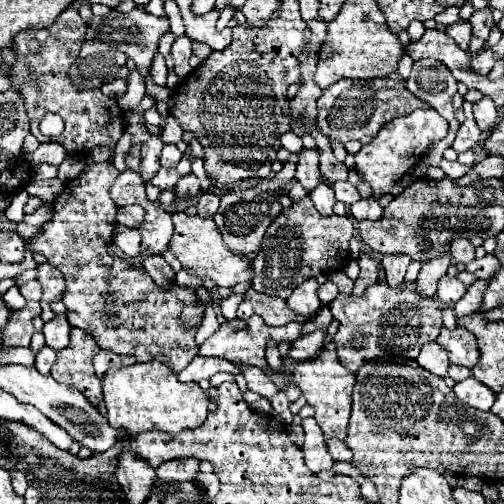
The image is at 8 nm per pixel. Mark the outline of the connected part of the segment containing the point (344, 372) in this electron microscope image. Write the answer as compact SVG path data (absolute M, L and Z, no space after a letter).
M327 343L317 359L299 363L293 371L293 381L301 389L307 403L315 407L315 421L323 429L325 441L329 441L329 439L345 441L349 415L351 415L351 391L353 391L355 375L341 365L335 345Z

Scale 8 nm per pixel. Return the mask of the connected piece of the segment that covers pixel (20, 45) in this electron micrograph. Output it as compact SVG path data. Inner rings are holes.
M71 3L51 27L25 29L15 35L11 45L15 63L7 67L7 77L11 79L11 87L23 95L23 103L31 121L31 133L39 141L45 141L39 131L39 121L45 117L45 113L57 113L65 121L65 129L59 135L59 143L65 147L65 151L89 153L93 147L113 147L119 141L121 133L125 131L125 113L119 109L115 99L103 95L99 89L77 91L71 87L67 71L75 55L79 55L87 31L85 21L73 5L75 3Z

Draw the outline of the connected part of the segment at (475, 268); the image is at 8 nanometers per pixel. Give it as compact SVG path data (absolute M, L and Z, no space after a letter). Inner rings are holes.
M487 253L481 259L473 259L471 263L467 263L467 271L473 273L477 279L491 279L497 269L499 269L499 261L491 253Z

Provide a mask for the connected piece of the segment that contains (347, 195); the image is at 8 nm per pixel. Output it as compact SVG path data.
M337 181L337 183L335 183L335 185L331 185L331 187L333 187L333 191L335 191L335 199L337 199L337 201L341 201L341 203L351 205L351 203L355 203L355 201L359 201L359 199L361 199L361 195L359 195L357 187L355 187L355 185L351 185L349 181Z

